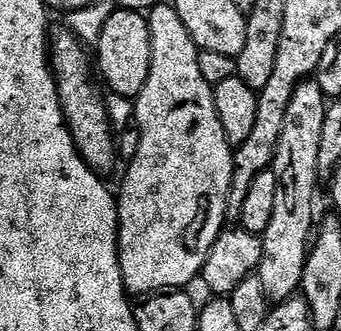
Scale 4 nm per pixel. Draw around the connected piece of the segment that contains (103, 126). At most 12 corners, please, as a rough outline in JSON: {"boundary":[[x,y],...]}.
{"boundary":[[68,30],[50,38],[50,65],[74,144],[101,176],[118,138],[94,66]]}

